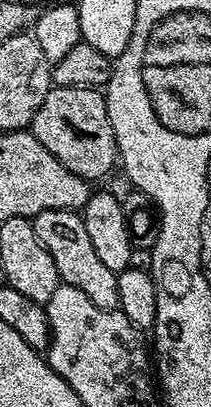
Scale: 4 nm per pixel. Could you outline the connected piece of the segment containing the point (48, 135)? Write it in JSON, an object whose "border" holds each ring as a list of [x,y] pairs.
{"border":[[[52,85],[41,108],[37,108],[37,116],[33,116],[29,129],[78,178],[96,180],[95,178],[105,177],[114,166],[116,169],[113,124],[109,124],[107,99],[102,89]]]}

